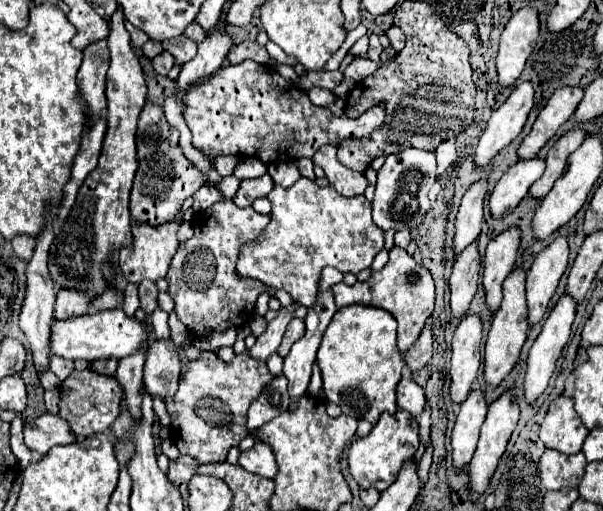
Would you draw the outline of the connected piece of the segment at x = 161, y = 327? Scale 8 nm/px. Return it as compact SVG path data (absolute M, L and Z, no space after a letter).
M156 308L150 318L148 318L152 332L156 338L170 338L170 328L168 328L168 314L162 308Z

